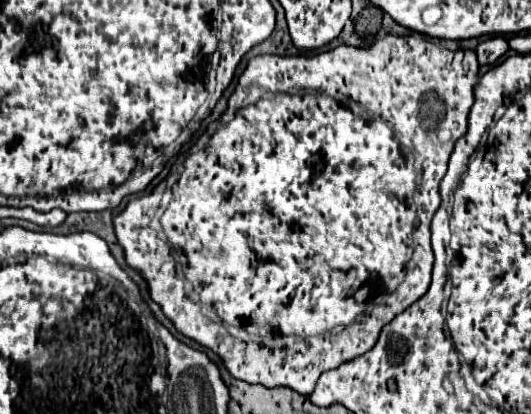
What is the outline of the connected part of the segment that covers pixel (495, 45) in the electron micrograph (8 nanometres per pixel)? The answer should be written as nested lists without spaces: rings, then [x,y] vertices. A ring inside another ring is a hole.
[[[501,36],[489,38],[479,44],[479,62],[481,64],[493,64],[497,58],[501,58],[507,52],[507,40]]]

